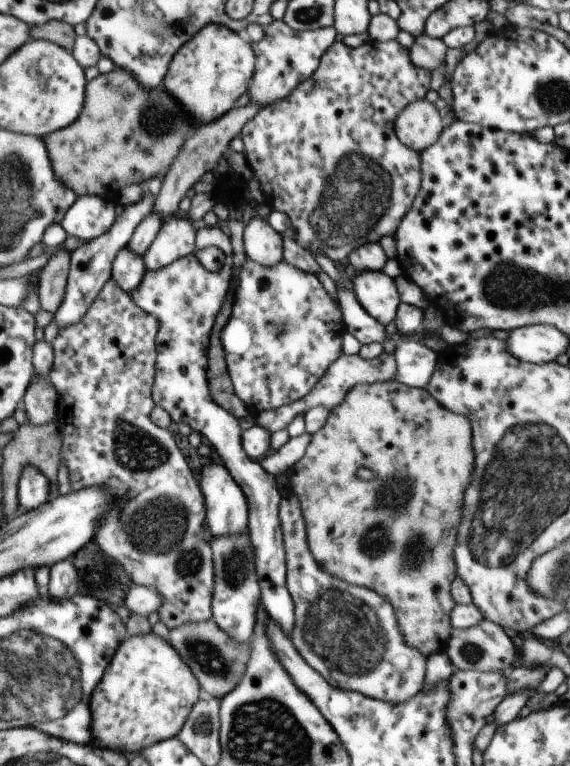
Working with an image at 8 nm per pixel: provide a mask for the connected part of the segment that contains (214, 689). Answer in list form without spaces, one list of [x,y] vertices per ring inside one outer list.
[[[213,619],[204,622],[188,622],[179,629],[173,628],[170,630],[167,641],[190,664],[206,694],[219,700],[226,697],[243,681],[247,666],[251,662],[250,642],[242,642],[242,644],[236,642]]]

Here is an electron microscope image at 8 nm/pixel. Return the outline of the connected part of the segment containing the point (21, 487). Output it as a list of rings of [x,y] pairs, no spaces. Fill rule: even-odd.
[[[35,465],[26,466],[18,483],[18,513],[25,513],[46,504],[51,495],[51,484]]]

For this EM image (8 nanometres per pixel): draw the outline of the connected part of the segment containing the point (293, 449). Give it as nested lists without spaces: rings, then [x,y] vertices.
[[[303,433],[297,437],[290,438],[278,452],[266,456],[260,461],[260,466],[273,474],[280,476],[280,474],[288,473],[292,470],[293,466],[304,456],[306,448],[311,441],[311,434]]]

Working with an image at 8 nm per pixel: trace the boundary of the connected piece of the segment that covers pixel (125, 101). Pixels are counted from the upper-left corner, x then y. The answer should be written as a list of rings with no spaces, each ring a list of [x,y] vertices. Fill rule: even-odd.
[[[115,68],[109,73],[99,73],[90,81],[87,90],[87,104],[76,122],[66,129],[57,130],[48,136],[47,145],[54,163],[56,176],[78,196],[108,196],[122,190],[126,184],[144,184],[154,176],[163,176],[174,164],[179,150],[196,132],[196,125],[184,107],[172,98],[162,86],[158,90],[146,90],[140,86],[135,75],[128,70]]]

